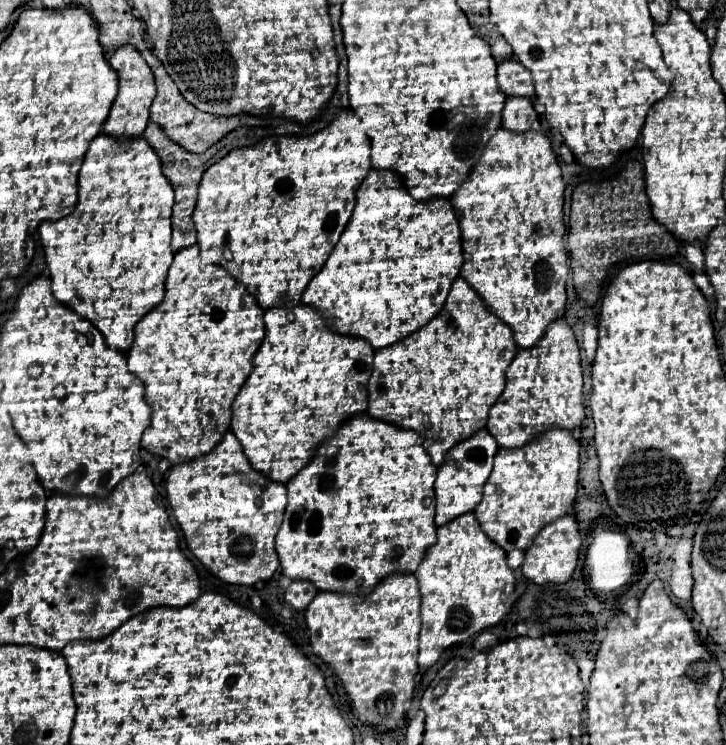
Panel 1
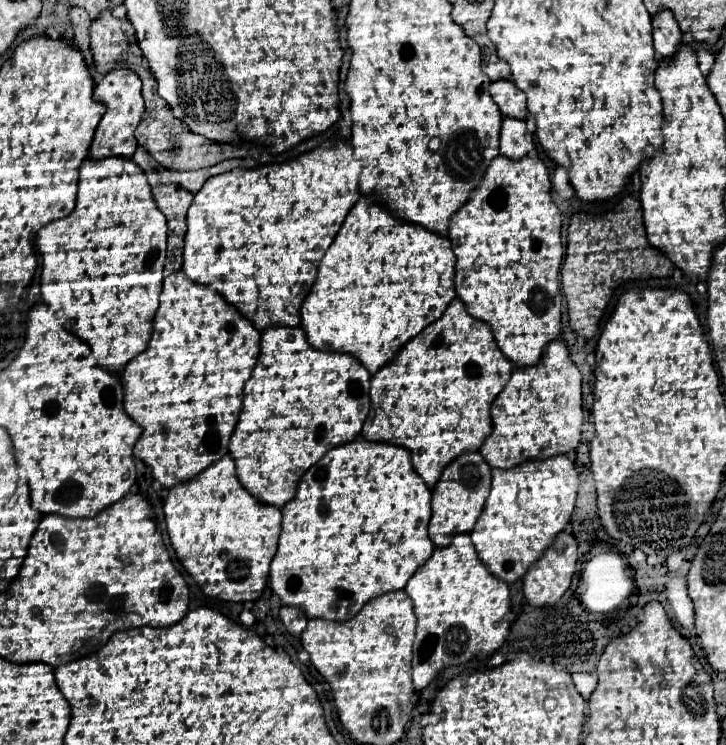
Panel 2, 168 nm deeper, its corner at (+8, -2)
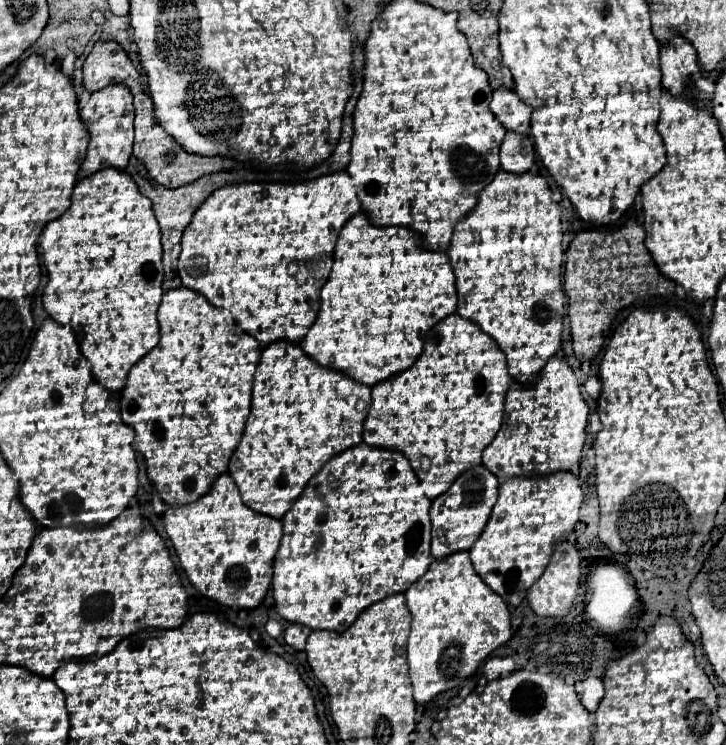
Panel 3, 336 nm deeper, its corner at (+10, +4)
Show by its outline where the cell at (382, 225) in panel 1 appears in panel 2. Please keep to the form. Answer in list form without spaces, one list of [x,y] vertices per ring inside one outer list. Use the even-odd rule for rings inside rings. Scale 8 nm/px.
[[[361,198],[347,214],[343,228],[319,266],[317,282],[303,302],[301,328],[313,348],[323,352],[343,352],[355,356],[369,374],[387,366],[411,338],[431,322],[439,320],[455,298],[455,254],[445,236],[429,232],[417,224],[395,220],[383,206]]]

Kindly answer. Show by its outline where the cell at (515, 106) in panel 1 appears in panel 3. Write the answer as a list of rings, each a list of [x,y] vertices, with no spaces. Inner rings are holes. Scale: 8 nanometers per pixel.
[[[507,132],[501,144],[501,168],[513,174],[521,174],[531,168],[535,160],[535,148],[529,138],[521,138],[521,134]]]

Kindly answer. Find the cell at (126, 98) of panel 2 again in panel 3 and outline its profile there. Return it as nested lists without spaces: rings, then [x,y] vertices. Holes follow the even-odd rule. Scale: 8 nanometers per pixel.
[[[113,84],[91,94],[89,102],[81,108],[81,118],[87,122],[89,134],[91,134],[87,156],[81,164],[81,176],[93,174],[109,166],[121,168],[121,170],[127,166],[131,156],[131,146],[133,146],[133,114],[135,114],[133,94],[129,86]]]

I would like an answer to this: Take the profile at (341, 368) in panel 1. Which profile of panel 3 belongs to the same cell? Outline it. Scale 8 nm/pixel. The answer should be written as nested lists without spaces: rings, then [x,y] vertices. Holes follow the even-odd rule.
[[[273,342],[273,346],[265,346],[253,378],[251,414],[247,418],[243,438],[229,462],[229,474],[233,476],[243,502],[259,514],[281,518],[303,492],[309,478],[319,472],[331,456],[361,442],[363,420],[369,406],[369,386],[361,382],[357,384],[357,380],[345,376],[341,370],[319,366],[301,350],[299,344],[293,346],[293,342]]]

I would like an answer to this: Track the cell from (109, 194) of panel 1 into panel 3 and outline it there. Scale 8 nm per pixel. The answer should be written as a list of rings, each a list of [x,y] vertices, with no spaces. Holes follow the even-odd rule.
[[[99,170],[75,184],[71,208],[43,228],[39,244],[43,248],[43,262],[49,278],[43,290],[43,306],[47,314],[55,322],[71,326],[69,330],[77,336],[79,348],[91,362],[95,378],[103,378],[109,390],[121,390],[131,366],[159,342],[157,308],[163,294],[163,250],[161,230],[149,198],[139,192],[137,184],[125,170]]]

